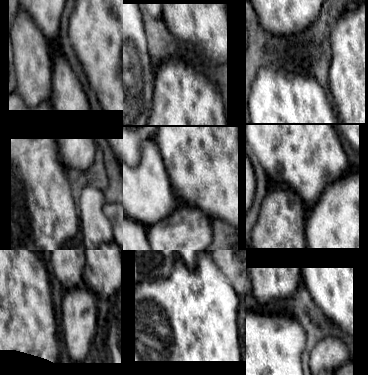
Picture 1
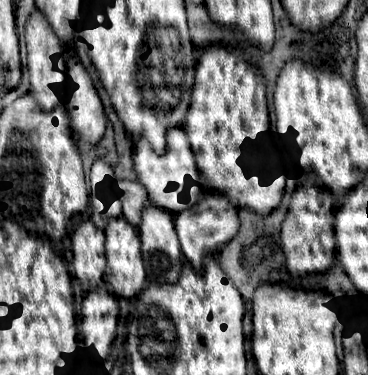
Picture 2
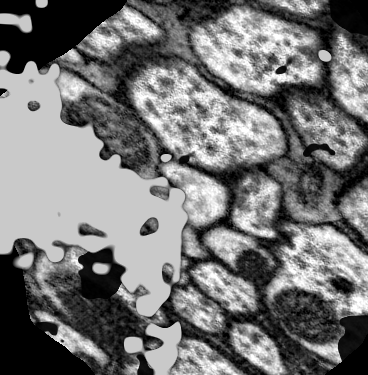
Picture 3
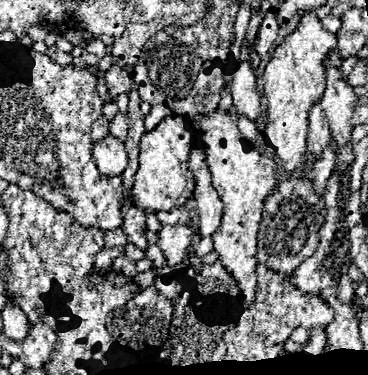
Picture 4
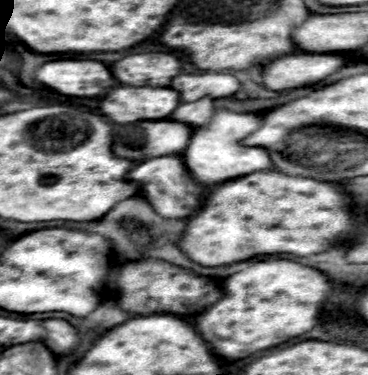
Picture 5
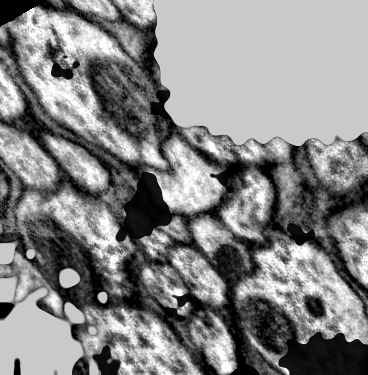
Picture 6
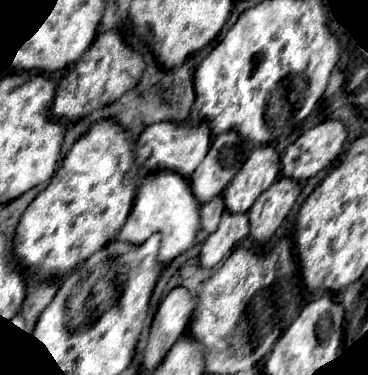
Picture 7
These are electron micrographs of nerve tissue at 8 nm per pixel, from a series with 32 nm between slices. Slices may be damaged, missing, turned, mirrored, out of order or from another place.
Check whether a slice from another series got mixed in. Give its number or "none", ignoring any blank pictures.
4

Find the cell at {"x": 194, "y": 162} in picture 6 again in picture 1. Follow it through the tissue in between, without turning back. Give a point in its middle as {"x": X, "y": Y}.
{"x": 145, "y": 195}

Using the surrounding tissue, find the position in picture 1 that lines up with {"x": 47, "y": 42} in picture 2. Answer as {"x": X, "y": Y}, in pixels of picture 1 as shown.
{"x": 33, "y": 38}

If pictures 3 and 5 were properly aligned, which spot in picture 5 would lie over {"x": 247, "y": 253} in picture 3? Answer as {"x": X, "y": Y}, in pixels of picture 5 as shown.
{"x": 143, "y": 144}

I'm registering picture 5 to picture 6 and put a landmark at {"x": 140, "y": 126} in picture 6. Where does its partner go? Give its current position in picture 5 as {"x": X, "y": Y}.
{"x": 296, "y": 143}

